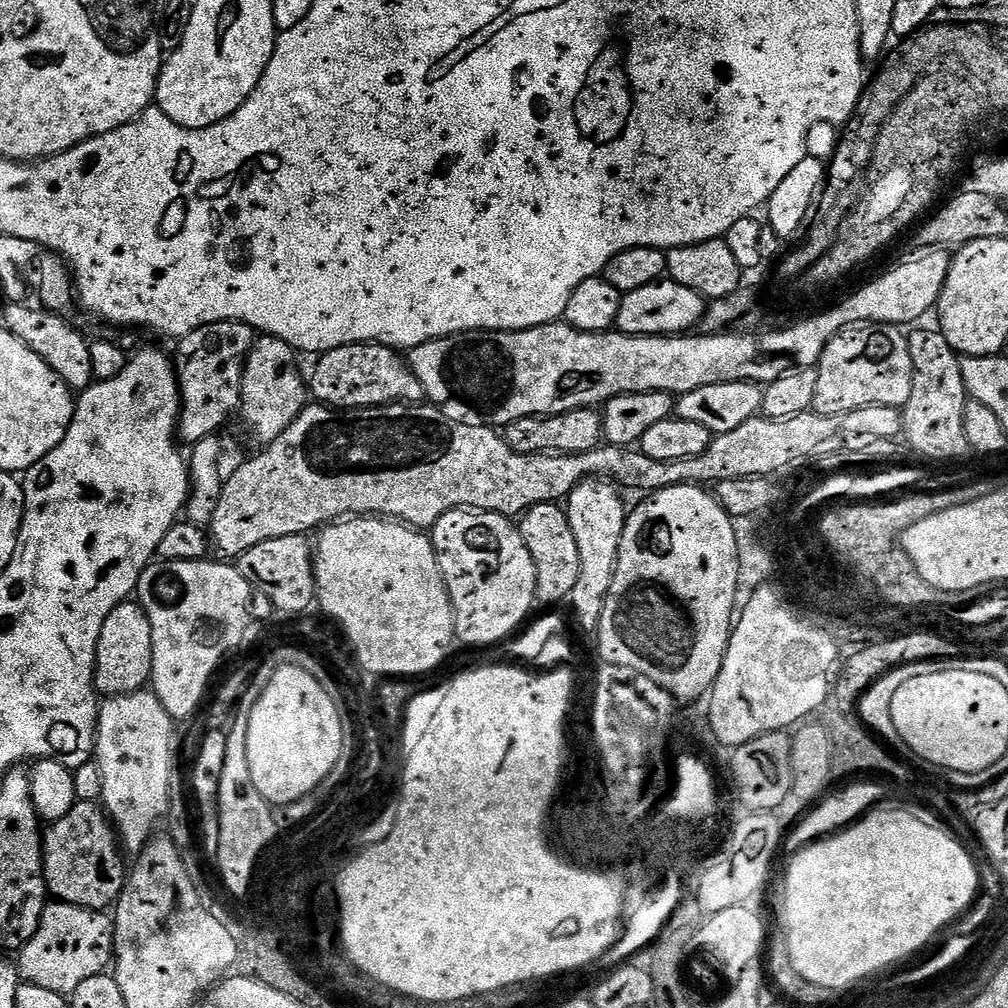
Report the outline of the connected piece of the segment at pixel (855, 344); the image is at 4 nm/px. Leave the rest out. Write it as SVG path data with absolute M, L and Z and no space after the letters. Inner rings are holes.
M858 324L845 328L826 346L816 368L818 390L812 408L823 416L841 416L859 408L890 406L903 409L912 389L912 359L903 327Z

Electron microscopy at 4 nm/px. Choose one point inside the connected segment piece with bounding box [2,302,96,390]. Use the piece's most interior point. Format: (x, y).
(51, 336)

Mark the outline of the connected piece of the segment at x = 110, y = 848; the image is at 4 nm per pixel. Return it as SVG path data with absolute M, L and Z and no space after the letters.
M77 802L74 810L66 814L66 818L51 821L52 828L43 833L44 837L44 880L48 883L48 891L57 901L82 906L108 910L119 900L124 892L126 872L124 876L124 856L118 833L108 819L108 813L96 802Z

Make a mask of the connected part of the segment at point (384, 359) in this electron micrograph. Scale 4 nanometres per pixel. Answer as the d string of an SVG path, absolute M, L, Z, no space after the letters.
M351 344L350 346L338 346L338 350L330 350L319 357L320 360L310 372L310 396L313 401L326 404L329 408L347 410L350 408L374 408L378 404L394 404L403 402L406 404L418 404L425 399L422 382L412 372L411 363L404 360L399 351L387 348L381 344Z

